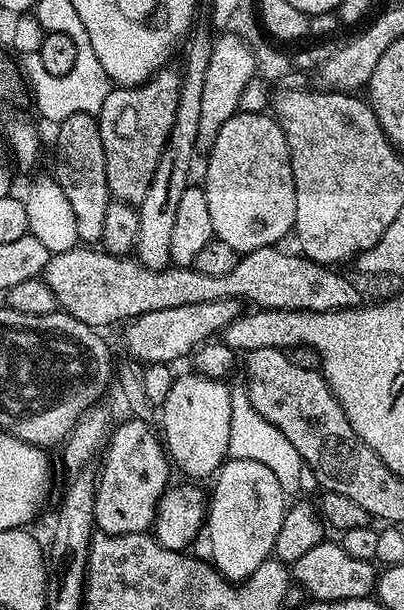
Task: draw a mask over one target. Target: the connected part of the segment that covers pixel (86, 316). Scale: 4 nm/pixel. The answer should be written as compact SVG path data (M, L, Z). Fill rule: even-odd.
M269 245L239 256L234 270L217 277L200 275L193 267L150 269L129 256L114 257L98 247L76 247L51 256L44 280L52 287L52 295L56 295L65 312L99 331L105 330L105 325L125 322L148 311L164 311L164 307L184 307L229 297L242 303L251 301L251 306L260 309L307 309L324 313L363 304L364 297L346 277L339 279L338 289L334 285L322 289L324 267L309 257L294 253L285 253L282 247Z

